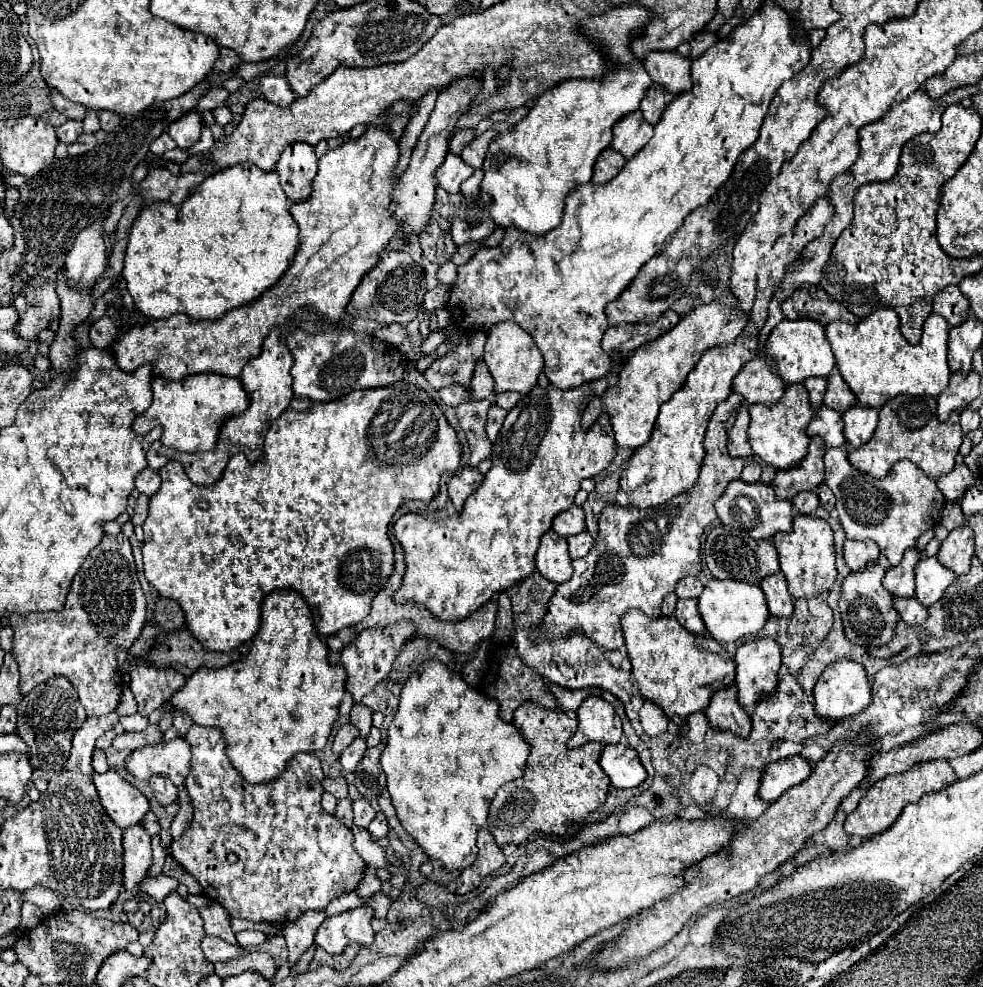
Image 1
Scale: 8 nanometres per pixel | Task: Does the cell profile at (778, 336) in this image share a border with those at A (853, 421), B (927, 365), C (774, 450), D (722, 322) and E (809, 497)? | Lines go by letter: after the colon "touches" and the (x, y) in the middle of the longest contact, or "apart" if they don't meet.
A: apart
B: touches (830, 346)
C: touches (794, 383)
D: apart
E: apart

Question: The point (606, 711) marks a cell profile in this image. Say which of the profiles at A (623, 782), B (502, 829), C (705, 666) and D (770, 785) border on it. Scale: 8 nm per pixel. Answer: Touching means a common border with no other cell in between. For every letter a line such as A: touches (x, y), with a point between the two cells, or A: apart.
A: touches (613, 743)
B: touches (585, 744)
C: apart
D: apart

